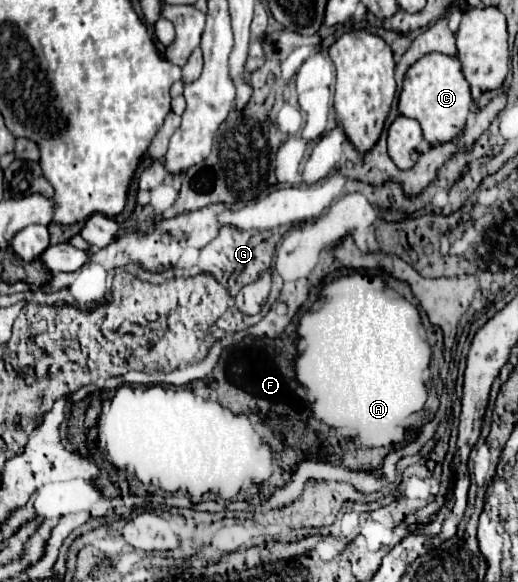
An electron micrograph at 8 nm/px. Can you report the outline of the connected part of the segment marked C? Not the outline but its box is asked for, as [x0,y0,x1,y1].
[399,54,473,144]

